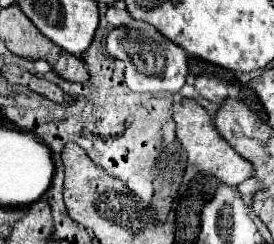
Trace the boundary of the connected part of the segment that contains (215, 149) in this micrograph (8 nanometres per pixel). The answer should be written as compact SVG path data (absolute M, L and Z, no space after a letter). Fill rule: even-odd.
M181 99L173 103L173 121L177 125L175 133L181 147L187 151L187 165L199 165L199 171L205 175L217 177L221 183L237 187L241 181L253 175L253 165L243 159L215 129L207 111L193 99Z

